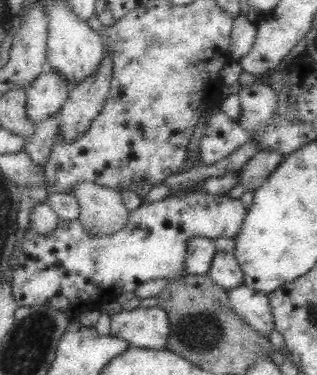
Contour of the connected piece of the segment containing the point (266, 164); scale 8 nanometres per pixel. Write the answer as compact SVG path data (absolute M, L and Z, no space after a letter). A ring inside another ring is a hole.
M270 148L260 149L252 158L249 158L238 170L237 184L245 190L253 191L262 186L262 183L278 168L285 156Z

